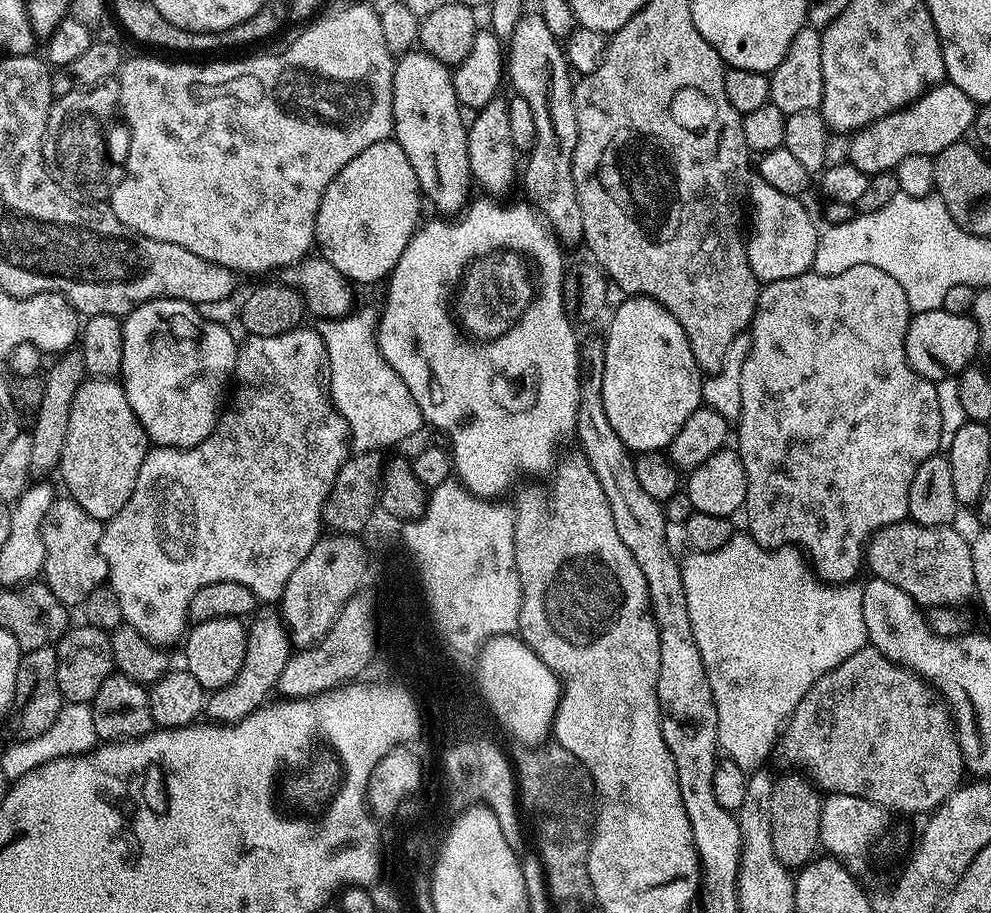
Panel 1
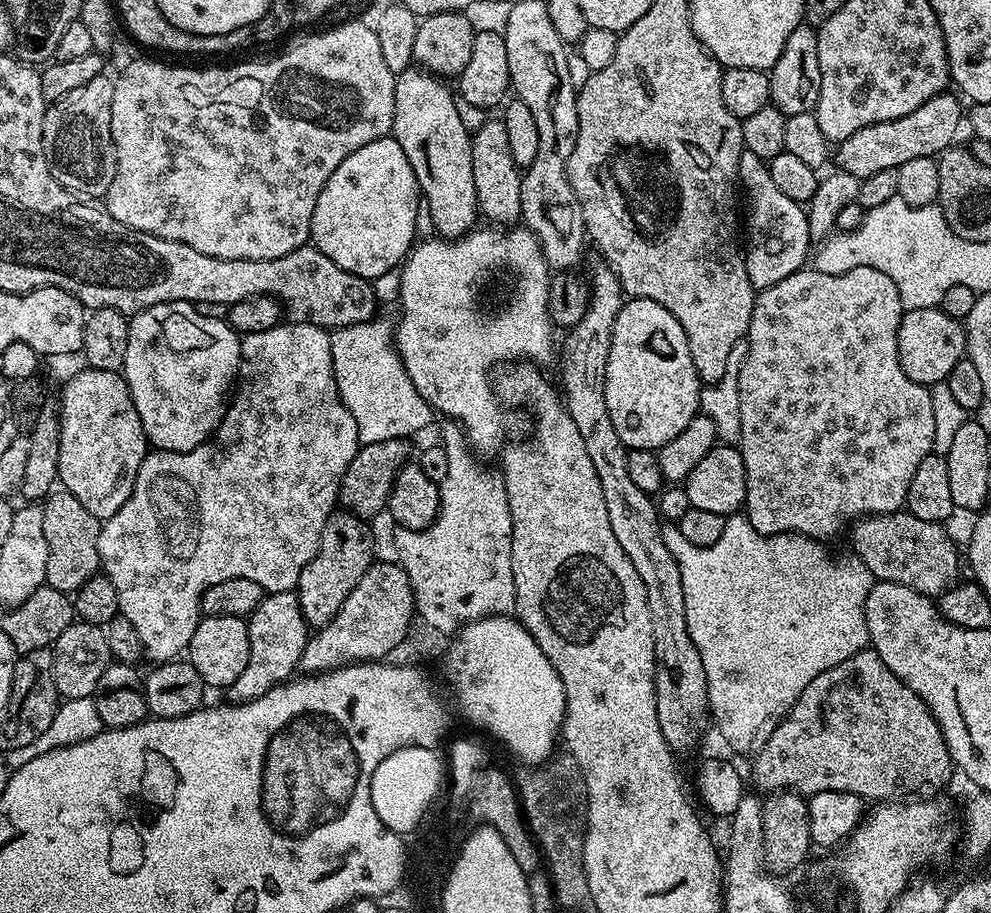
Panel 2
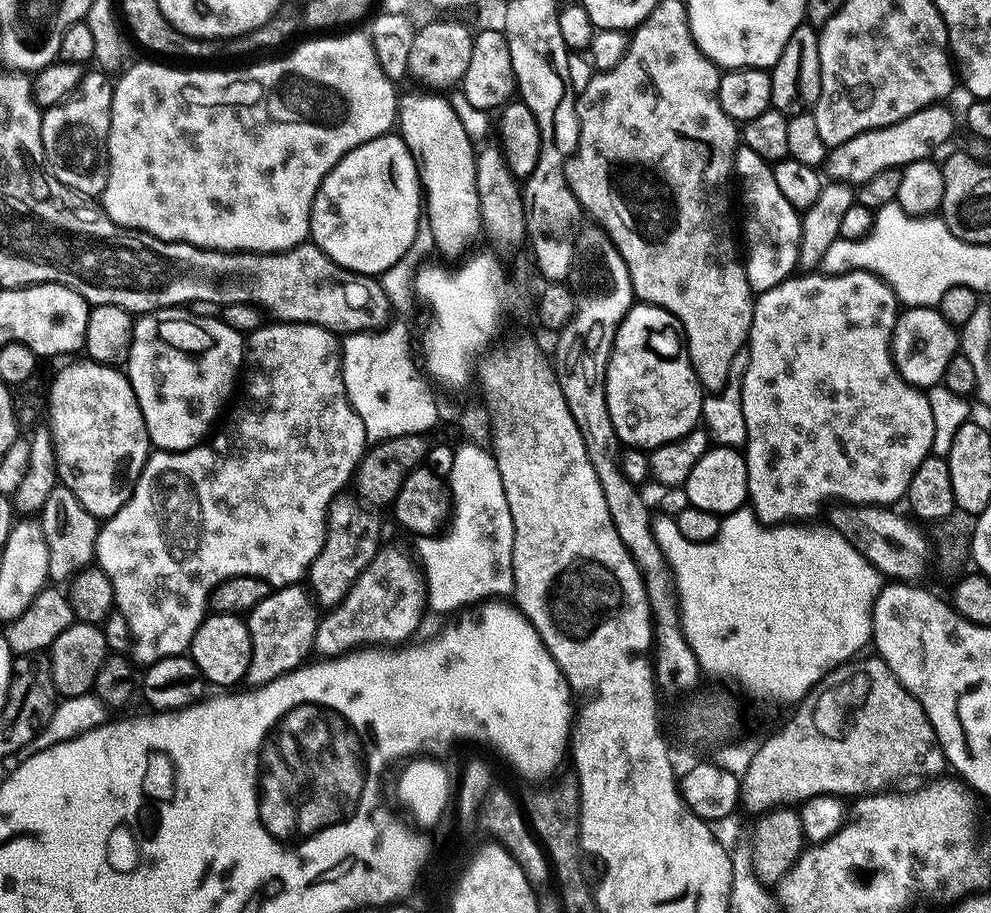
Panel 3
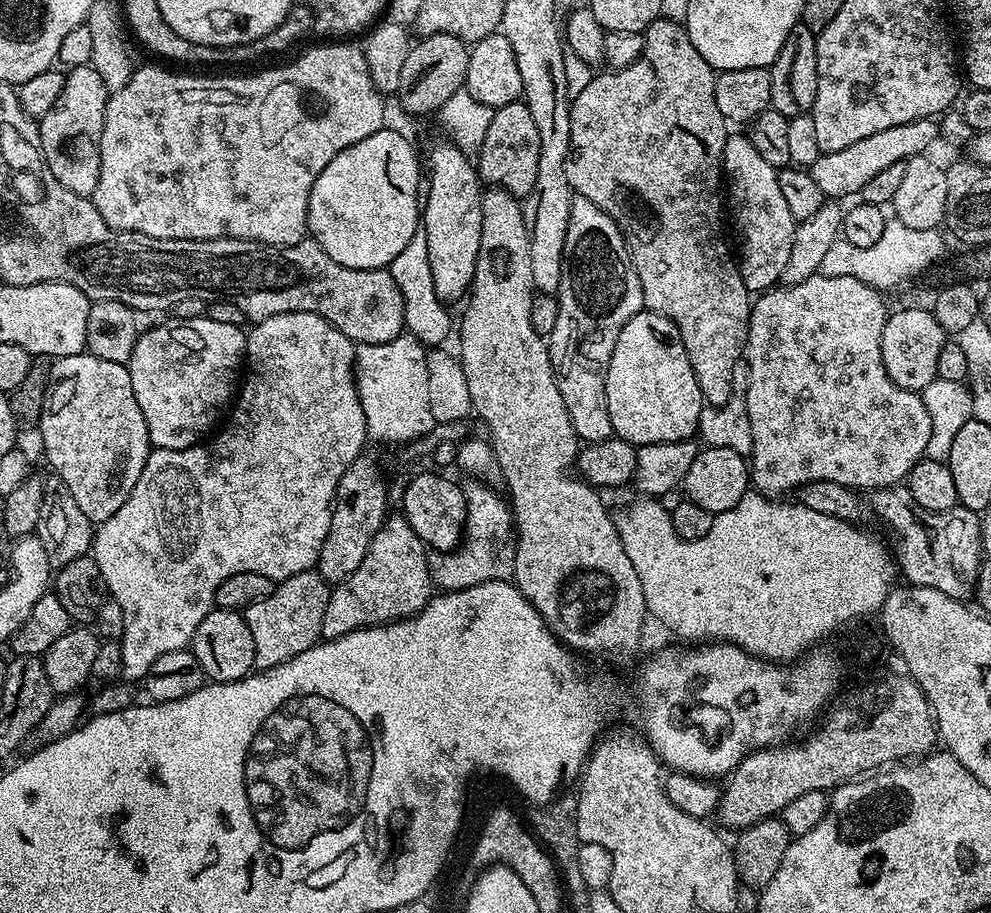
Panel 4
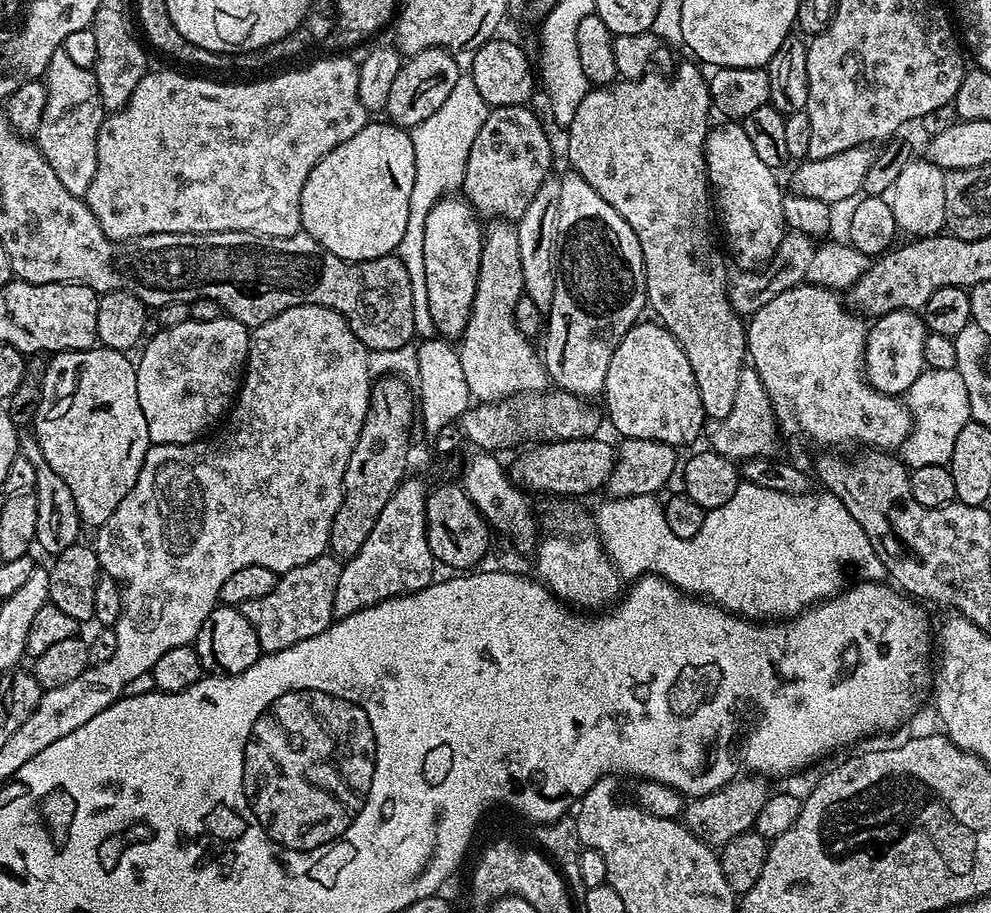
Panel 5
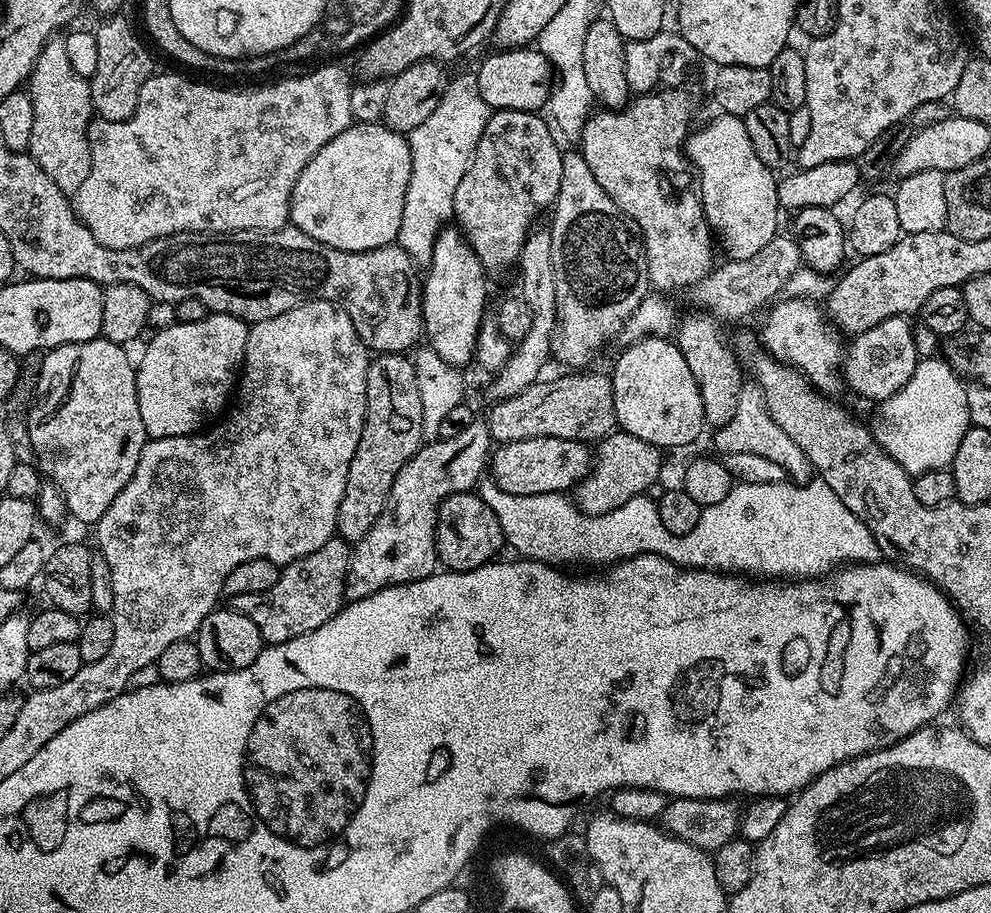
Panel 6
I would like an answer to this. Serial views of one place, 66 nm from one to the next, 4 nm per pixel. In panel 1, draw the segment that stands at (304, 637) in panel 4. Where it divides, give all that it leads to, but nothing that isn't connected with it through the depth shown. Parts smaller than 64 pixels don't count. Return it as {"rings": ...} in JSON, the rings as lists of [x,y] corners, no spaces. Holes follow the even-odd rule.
{"rings":[[[275,611],[259,616],[257,615],[251,621],[253,624],[247,625],[248,641],[246,642],[246,658],[242,658],[242,670],[238,670],[234,682],[215,689],[207,697],[206,716],[209,721],[218,724],[236,724],[254,710],[263,708],[271,697],[268,695],[276,692],[276,683],[278,678],[282,678],[282,670],[292,656],[294,645],[288,638],[288,630],[283,620]]]}

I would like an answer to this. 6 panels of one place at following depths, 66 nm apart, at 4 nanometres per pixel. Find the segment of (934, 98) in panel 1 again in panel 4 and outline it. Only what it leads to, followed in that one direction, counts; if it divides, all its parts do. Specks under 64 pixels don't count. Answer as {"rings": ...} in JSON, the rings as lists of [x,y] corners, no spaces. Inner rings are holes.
{"rings":[[[935,119],[915,120],[906,122],[902,126],[894,126],[890,130],[878,130],[878,134],[870,134],[870,138],[862,138],[859,142],[854,142],[846,146],[843,150],[833,152],[821,152],[810,169],[814,182],[818,182],[818,190],[822,190],[825,198],[840,198],[836,196],[852,196],[863,193],[866,182],[874,178],[874,174],[882,174],[886,166],[892,166],[901,162],[906,162],[912,156],[923,156],[929,151],[928,147],[938,138],[938,124]]]}

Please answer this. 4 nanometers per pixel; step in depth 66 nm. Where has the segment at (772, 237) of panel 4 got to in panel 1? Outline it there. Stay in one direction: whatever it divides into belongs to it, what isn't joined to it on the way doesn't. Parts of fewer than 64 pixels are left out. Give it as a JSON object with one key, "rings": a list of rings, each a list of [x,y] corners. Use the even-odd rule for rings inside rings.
{"rings":[[[771,190],[763,191],[756,193],[753,191],[750,196],[750,224],[752,220],[752,232],[750,228],[746,236],[750,270],[754,270],[757,280],[761,282],[785,280],[786,278],[800,276],[803,272],[809,271],[814,262],[818,227],[816,228],[811,214],[800,205],[801,201],[797,197],[778,194]]]}

